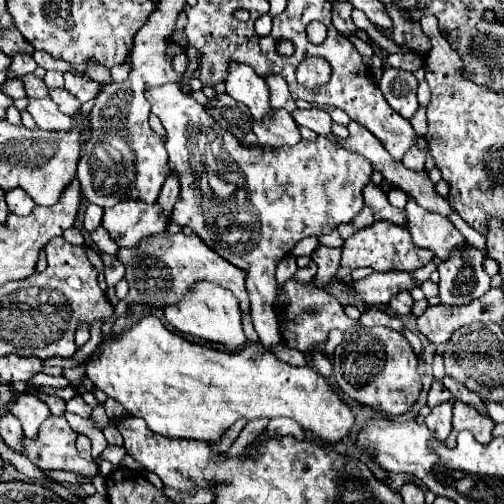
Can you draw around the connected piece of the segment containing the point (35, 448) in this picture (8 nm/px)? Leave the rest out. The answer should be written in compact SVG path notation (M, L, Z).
M50 416L42 426L36 440L26 438L24 456L42 470L70 470L84 476L98 474L94 460L80 458L76 450L76 432L64 416Z

